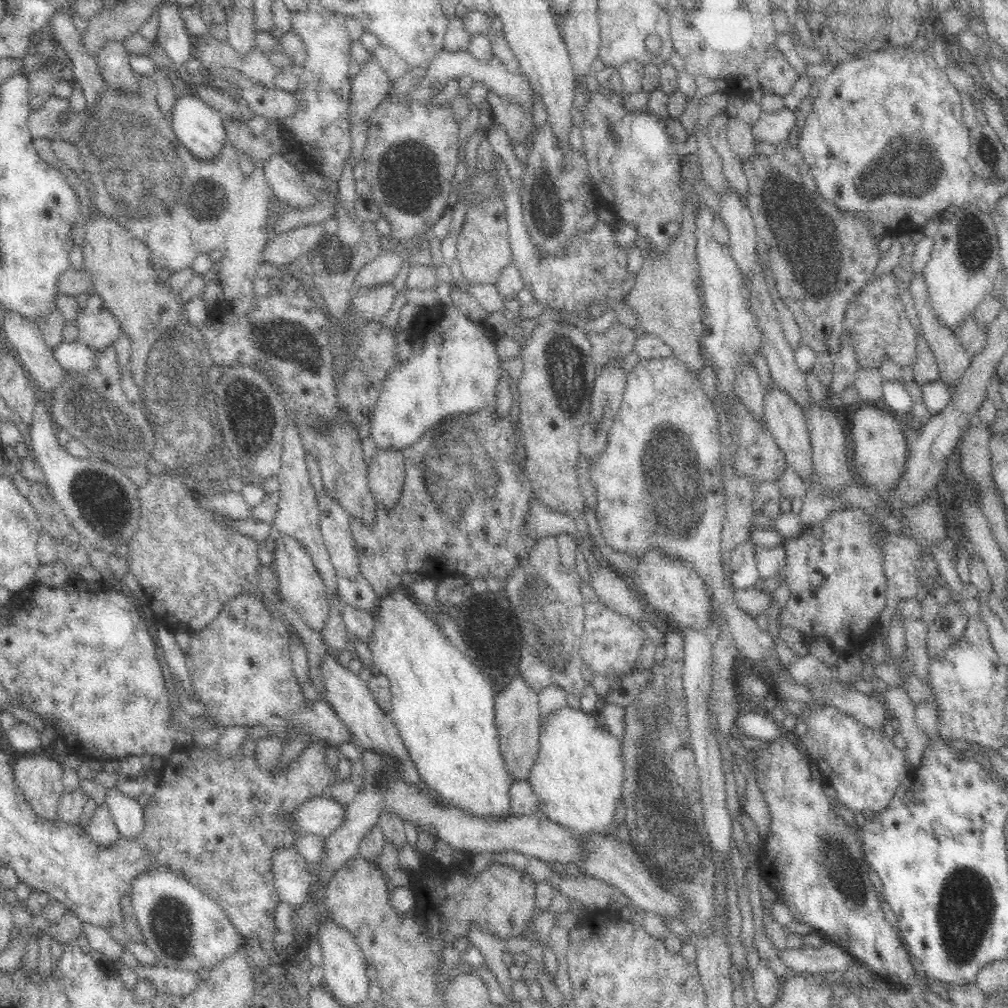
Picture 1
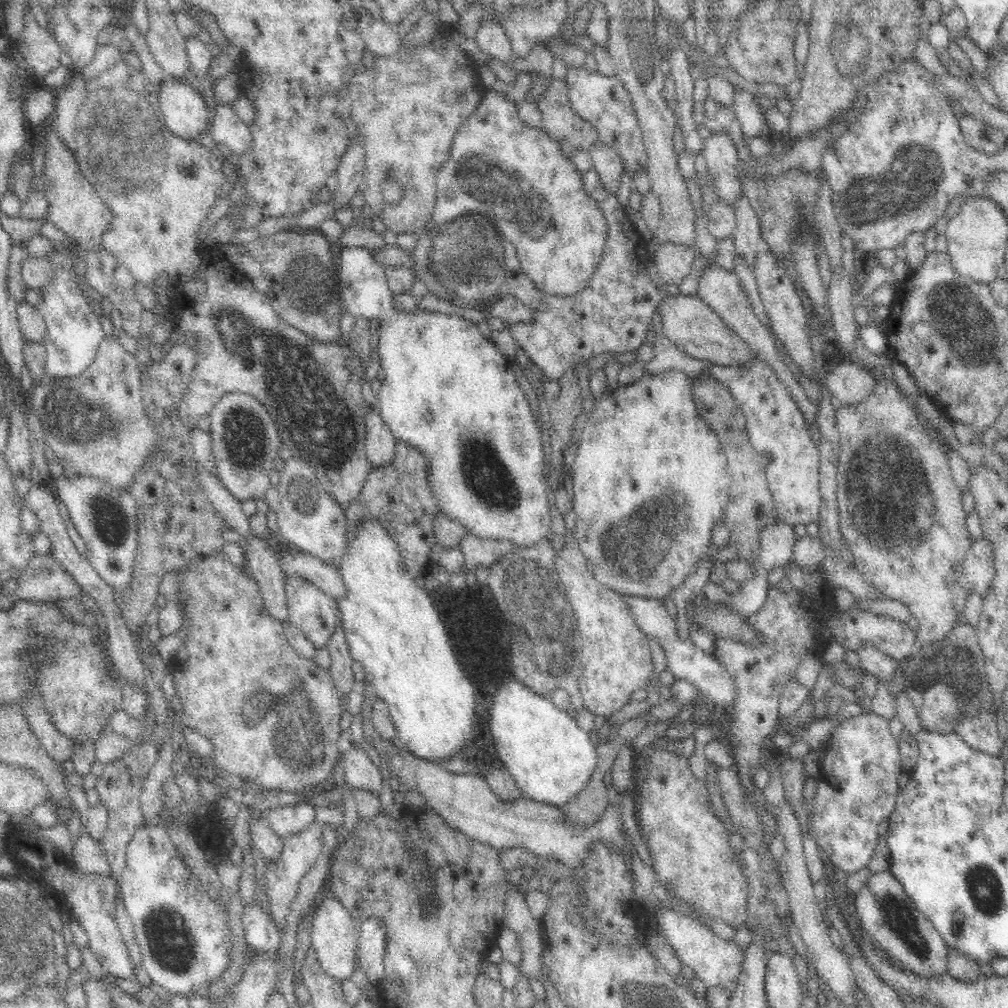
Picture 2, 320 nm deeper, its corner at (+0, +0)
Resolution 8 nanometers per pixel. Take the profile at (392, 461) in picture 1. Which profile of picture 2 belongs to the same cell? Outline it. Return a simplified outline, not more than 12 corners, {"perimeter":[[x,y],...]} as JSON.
{"perimeter":[[378,407],[365,416],[364,450],[374,467],[388,464],[397,441]]}

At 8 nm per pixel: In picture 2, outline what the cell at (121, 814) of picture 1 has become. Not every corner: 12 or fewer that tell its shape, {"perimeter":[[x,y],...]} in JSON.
{"perimeter":[[162,826],[117,879],[151,982],[189,996],[231,960],[229,921]]}

